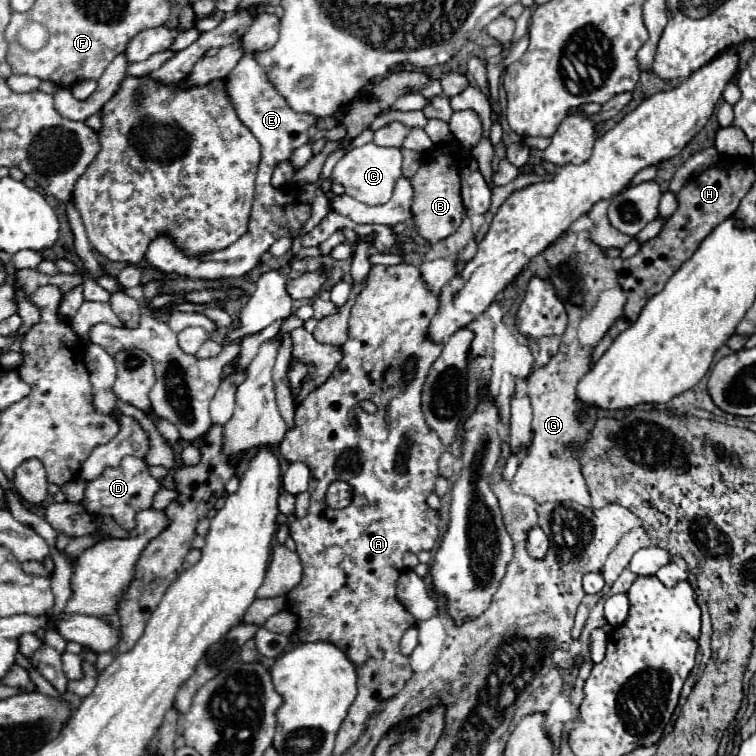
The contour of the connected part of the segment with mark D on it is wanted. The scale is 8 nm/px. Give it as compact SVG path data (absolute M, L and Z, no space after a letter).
M125 456L117 468L105 468L101 476L87 482L85 498L81 504L91 516L111 516L121 528L133 530L137 512L151 508L159 490L161 482L149 474L147 462L137 456Z

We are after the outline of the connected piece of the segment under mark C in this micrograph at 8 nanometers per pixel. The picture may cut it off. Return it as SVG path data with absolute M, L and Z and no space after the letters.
M373 142L349 150L333 168L333 182L339 182L345 188L345 194L353 196L359 202L377 206L389 202L395 182L401 178L401 150L399 148L385 148Z

